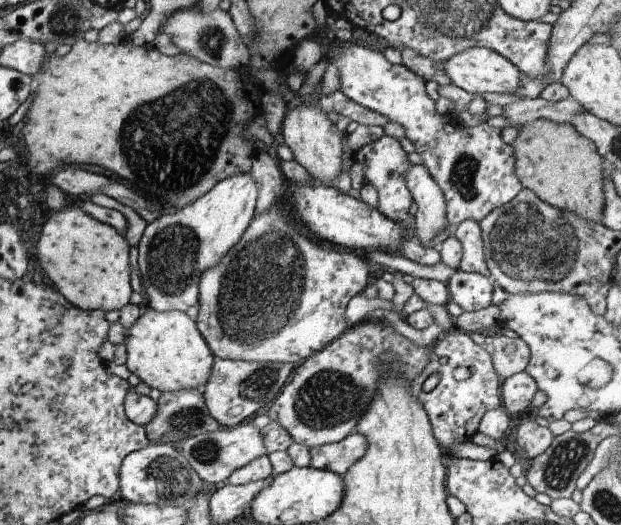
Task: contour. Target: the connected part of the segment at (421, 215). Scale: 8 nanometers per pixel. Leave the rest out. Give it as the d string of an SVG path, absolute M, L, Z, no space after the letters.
M412 165L408 169L406 184L418 206L414 216L414 238L420 244L432 242L440 232L450 227L442 189L424 165Z

